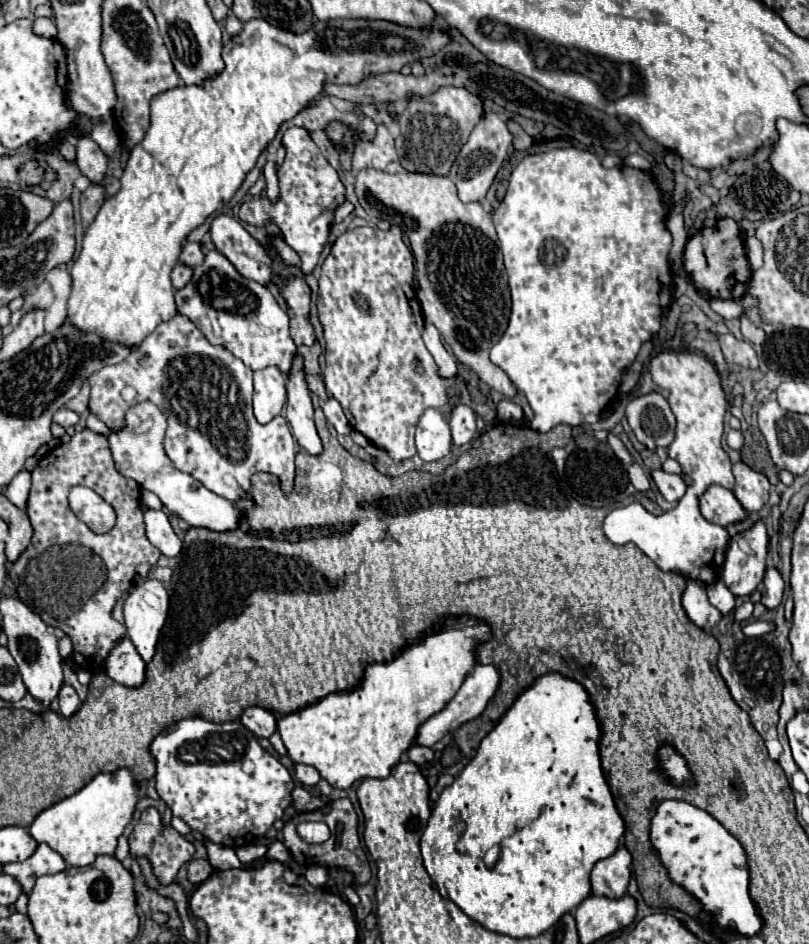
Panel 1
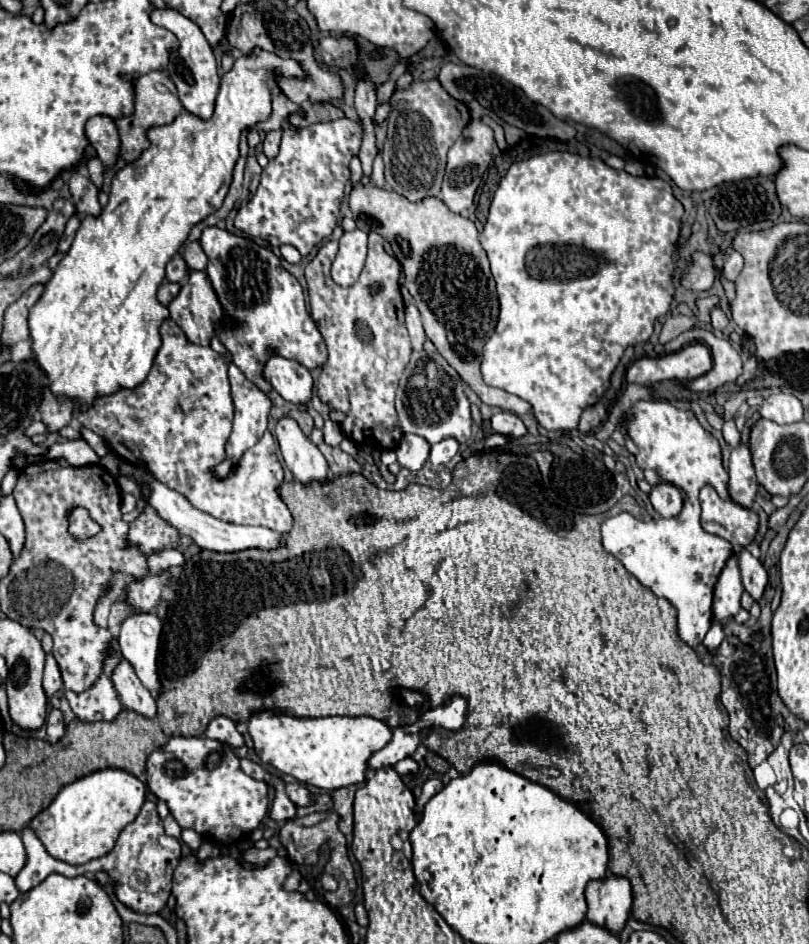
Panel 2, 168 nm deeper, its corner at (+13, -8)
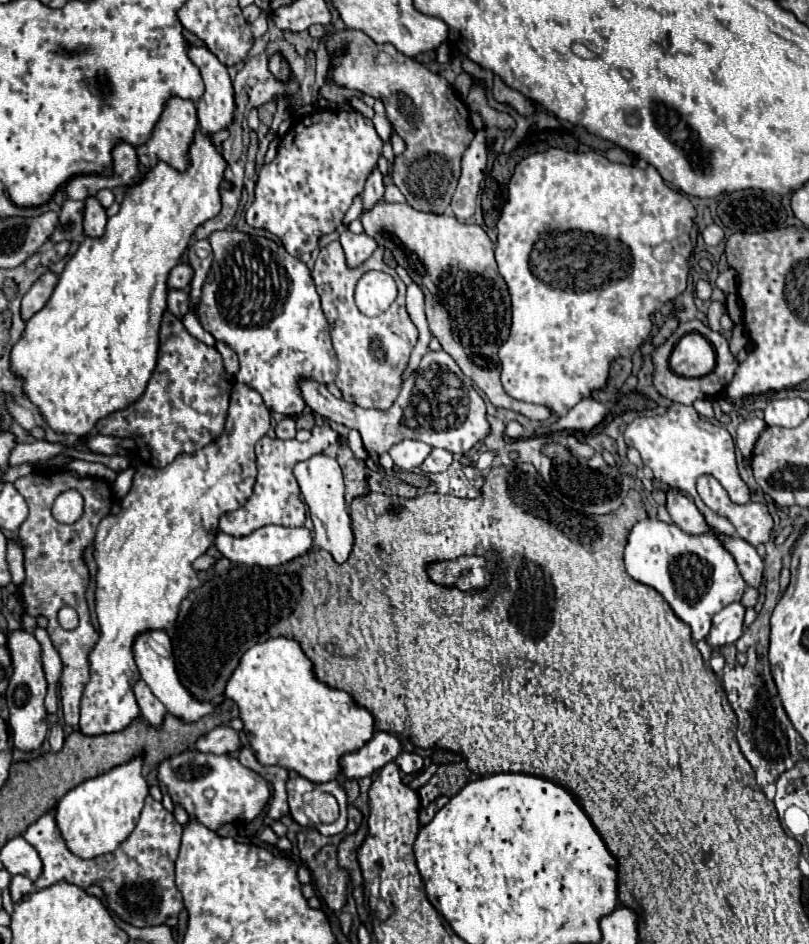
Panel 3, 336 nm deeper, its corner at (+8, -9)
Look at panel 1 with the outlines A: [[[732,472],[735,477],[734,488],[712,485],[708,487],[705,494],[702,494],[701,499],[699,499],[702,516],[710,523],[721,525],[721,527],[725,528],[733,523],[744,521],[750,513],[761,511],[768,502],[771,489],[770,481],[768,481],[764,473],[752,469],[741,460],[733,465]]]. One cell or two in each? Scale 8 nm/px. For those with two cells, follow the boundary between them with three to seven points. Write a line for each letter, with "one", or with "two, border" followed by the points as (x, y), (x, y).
A: two, border (731, 488), (735, 498), (748, 513)

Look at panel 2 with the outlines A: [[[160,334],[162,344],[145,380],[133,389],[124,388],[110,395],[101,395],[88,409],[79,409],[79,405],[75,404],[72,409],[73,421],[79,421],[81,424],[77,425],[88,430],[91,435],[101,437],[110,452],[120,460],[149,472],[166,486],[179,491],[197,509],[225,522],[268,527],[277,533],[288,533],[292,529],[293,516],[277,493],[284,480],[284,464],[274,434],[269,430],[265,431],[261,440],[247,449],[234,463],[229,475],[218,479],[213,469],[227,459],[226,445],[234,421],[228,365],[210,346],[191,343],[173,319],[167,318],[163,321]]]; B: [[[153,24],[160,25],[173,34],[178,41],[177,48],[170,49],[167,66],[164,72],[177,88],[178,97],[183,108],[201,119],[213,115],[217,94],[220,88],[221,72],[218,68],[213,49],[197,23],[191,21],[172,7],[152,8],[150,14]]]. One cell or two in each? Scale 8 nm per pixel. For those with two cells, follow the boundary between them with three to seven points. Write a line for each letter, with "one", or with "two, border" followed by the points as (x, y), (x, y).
A: one
B: one

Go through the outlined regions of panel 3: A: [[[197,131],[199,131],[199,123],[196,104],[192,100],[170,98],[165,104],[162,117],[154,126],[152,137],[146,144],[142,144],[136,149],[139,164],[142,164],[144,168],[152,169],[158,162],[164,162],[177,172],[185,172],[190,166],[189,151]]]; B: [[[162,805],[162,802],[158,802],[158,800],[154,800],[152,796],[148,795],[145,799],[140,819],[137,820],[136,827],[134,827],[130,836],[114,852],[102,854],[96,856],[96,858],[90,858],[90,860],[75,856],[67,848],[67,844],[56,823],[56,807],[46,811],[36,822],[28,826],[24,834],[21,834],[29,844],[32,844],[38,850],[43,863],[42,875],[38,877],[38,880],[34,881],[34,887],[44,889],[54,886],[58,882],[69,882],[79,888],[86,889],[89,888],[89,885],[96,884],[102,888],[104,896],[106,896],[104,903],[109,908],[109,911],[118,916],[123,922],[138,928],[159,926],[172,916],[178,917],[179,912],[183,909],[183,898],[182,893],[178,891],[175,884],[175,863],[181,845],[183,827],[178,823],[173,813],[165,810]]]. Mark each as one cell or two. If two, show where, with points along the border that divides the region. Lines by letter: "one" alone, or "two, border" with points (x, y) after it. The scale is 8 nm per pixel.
A: one
B: one

